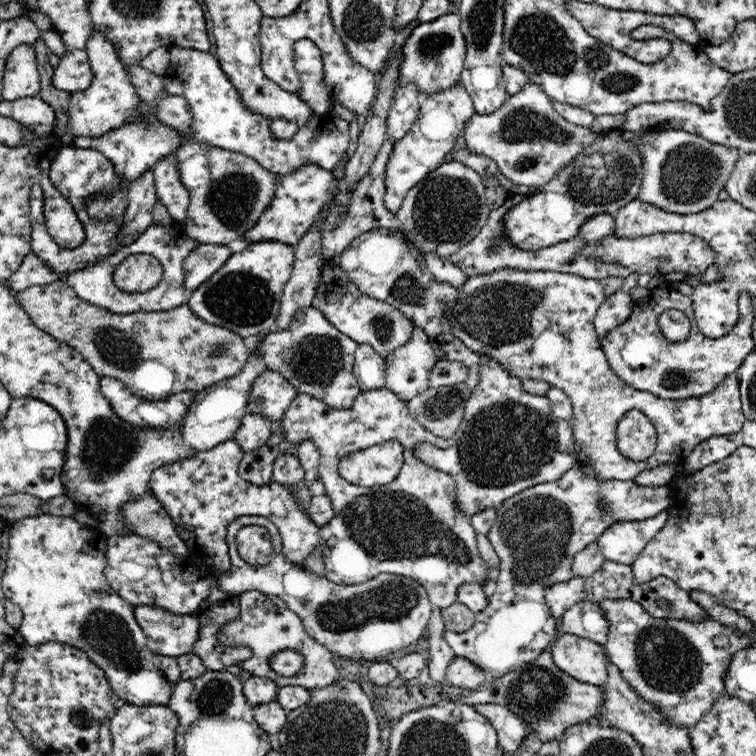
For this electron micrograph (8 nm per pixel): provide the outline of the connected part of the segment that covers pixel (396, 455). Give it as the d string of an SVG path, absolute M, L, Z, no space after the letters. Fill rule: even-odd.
M386 440L343 458L339 475L350 484L386 488L399 475L403 462L403 446L397 440Z

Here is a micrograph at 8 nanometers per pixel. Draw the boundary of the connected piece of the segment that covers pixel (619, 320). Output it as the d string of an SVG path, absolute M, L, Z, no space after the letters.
M617 290L612 296L607 296L598 307L593 323L599 339L603 339L616 325L622 326L623 322L631 315L635 302L630 293Z

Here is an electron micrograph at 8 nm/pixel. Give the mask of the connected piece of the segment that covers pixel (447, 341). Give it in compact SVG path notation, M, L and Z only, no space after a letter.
M450 332L431 338L430 341L439 360L460 361L467 366L469 373L464 380L464 384L471 392L474 391L480 382L481 354L466 348L461 340Z

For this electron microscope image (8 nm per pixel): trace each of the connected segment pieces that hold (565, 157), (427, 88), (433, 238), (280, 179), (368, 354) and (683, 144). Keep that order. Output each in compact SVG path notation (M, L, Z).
M533 82L510 95L496 112L488 116L474 113L464 126L463 135L465 148L470 153L492 159L507 180L514 185L532 187L536 192L546 187L598 138L589 127L576 126L560 116L544 89Z
M444 13L425 23L420 22L411 30L411 35L404 41L401 50L403 58L397 86L404 86L413 82L419 90L420 96L430 96L434 92L452 88L459 82L466 56L466 43L461 31L459 13Z
M454 159L444 161L406 193L396 213L397 219L412 233L412 241L421 251L436 254L439 258L450 258L486 226L490 214L486 193L478 172Z
M302 164L300 167L287 176L277 176L276 193L268 208L262 212L255 226L244 234L242 240L250 243L276 240L295 246L310 230L316 216L337 192L338 183L332 171L322 169L317 164Z
M369 344L358 345L353 373L363 392L385 388L384 359Z
M682 130L660 131L640 136L634 145L642 153L644 178L637 198L653 204L660 210L676 214L692 214L710 208L725 190L741 153L720 144L714 144Z

